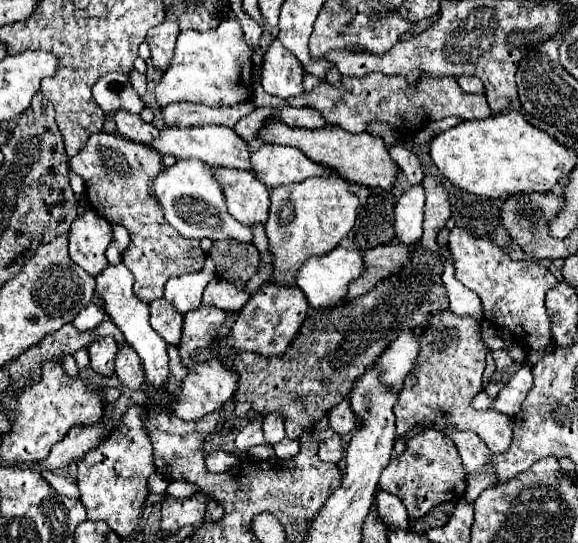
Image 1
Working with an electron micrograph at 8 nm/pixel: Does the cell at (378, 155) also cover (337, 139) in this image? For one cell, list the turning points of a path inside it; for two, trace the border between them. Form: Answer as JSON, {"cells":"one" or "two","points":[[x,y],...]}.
{"cells":"one","points":[[353,159]]}

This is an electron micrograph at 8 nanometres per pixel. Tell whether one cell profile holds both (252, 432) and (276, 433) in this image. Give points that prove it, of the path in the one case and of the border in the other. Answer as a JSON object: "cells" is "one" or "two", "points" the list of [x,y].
{"cells":"two","points":[[265,415],[262,424],[262,432],[265,438],[265,443]]}

